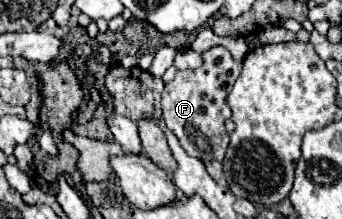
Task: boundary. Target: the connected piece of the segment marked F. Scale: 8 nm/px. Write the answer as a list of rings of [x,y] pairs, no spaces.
[[[222,46],[210,48],[208,52],[202,54],[204,56],[204,64],[196,70],[180,70],[176,72],[176,78],[164,86],[162,92],[162,118],[168,126],[168,130],[172,130],[182,148],[202,160],[202,162],[210,162],[210,160],[220,160],[226,154],[228,148],[228,134],[224,130],[224,122],[230,118],[230,106],[226,102],[236,78],[240,76],[242,64],[236,62],[230,52]]]

